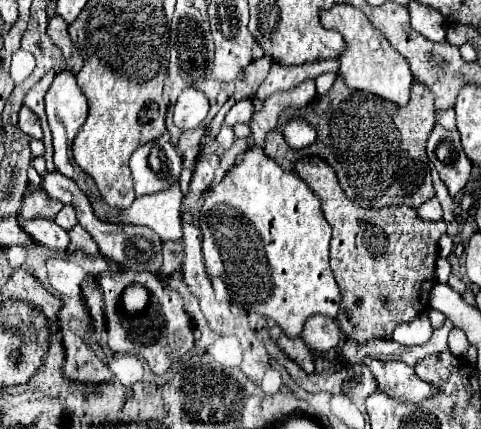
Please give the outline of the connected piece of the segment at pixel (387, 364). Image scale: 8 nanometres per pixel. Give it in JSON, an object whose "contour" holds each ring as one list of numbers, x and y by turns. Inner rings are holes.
{"contour":[[366,356,364,364,372,370,374,378,378,380,378,390,386,392,388,396,404,402,418,404,428,396,436,394,436,388,424,380,420,380,412,366,400,360,376,360]]}

